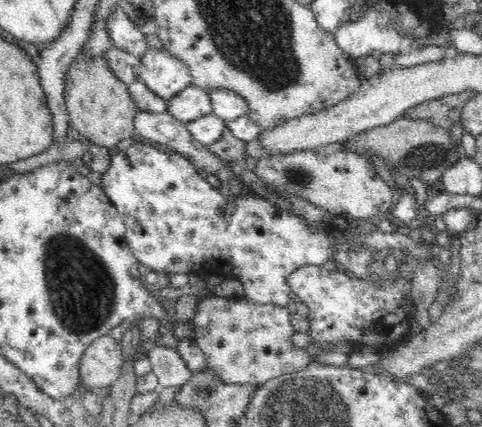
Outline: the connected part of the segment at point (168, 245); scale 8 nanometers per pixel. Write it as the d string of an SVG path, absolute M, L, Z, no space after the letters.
M136 141L127 150L112 153L109 166L109 170L102 176L101 189L125 220L125 236L130 250L139 263L149 269L169 275L194 273L203 279L210 276L238 279L244 287L244 294L251 301L292 307L287 276L304 265L321 266L332 259L332 251L338 239L330 239L324 231L312 229L302 217L278 209L261 196L239 193L235 199L225 197L179 153Z

